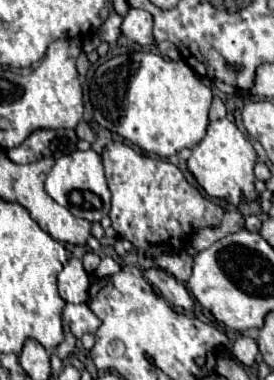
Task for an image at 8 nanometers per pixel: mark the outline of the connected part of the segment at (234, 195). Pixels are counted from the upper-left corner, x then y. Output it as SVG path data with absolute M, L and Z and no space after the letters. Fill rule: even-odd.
M219 119L209 123L203 141L191 149L187 167L197 179L197 183L207 191L207 195L217 199L227 199L229 203L237 205L241 201L257 199L255 175L253 175L255 163L257 163L257 155L251 141L243 137L243 133L233 121Z

